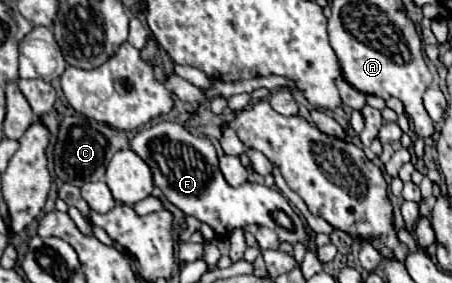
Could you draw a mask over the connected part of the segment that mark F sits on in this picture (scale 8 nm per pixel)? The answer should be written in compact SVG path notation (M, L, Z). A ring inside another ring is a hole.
M163 121L139 131L131 141L131 149L153 169L155 185L165 193L167 201L177 205L183 213L211 225L219 237L225 237L231 225L263 225L273 229L283 243L309 245L309 235L301 217L277 189L259 183L245 183L233 189L225 183L217 165L215 147L207 137L195 137L185 127Z

